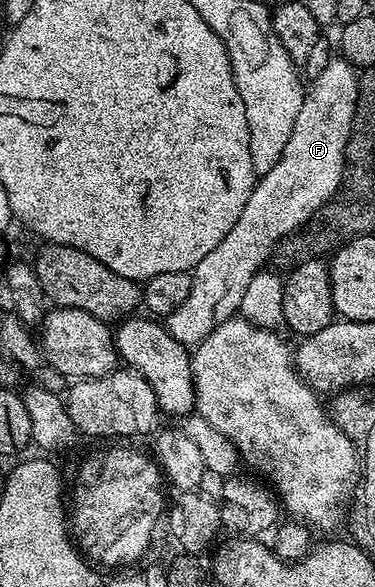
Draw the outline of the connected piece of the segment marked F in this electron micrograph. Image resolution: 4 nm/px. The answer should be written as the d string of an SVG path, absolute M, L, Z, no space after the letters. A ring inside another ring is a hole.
M340 55L330 59L327 67L323 67L323 72L319 76L312 78L311 84L305 91L303 107L299 107L299 115L295 119L295 127L291 127L291 139L287 139L287 147L283 147L283 155L279 155L279 163L275 163L275 167L271 167L271 171L260 174L259 180L254 184L251 191L251 199L247 199L247 203L243 207L243 212L239 214L239 219L235 219L235 227L231 227L231 231L227 231L227 235L223 235L223 243L219 243L219 247L215 247L215 251L210 251L207 255L203 255L203 259L199 259L199 263L191 271L193 274L191 295L187 295L187 299L183 299L183 304L175 307L175 311L167 319L169 334L180 345L195 347L203 338L211 335L211 331L215 331L215 327L219 327L224 321L234 316L238 312L241 302L243 302L243 293L247 288L247 283L250 283L252 277L266 264L264 261L272 255L273 248L276 245L278 248L279 243L284 242L285 238L292 237L301 226L307 224L313 217L313 214L319 212L336 195L337 190L341 188L341 179L345 175L345 148L353 130L353 120L355 119L357 107L358 78L358 70Z

